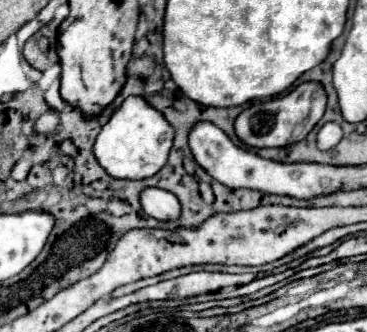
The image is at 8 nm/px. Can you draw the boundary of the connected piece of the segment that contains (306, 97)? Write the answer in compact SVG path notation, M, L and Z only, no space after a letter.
M315 81L301 83L283 97L253 103L247 109L243 109L243 113L235 121L235 133L249 147L259 147L259 149L261 147L287 147L307 137L307 133L323 117L325 105L327 105L327 95L319 83Z

